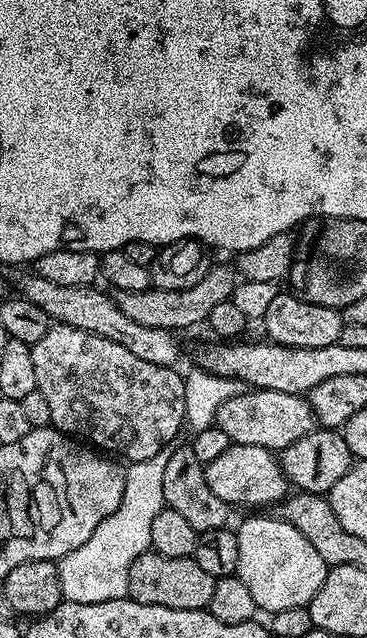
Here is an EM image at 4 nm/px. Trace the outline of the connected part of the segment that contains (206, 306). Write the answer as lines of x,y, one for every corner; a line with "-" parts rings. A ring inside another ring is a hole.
211,264
208,275
196,283
196,287
184,287
184,291
164,291
153,287
144,291
117,291
113,294
114,302
128,315
128,319
136,319
143,327
160,327
171,331
190,329
193,325
201,326
208,319
208,314
219,303
231,300
234,288
238,286
240,274
233,264

